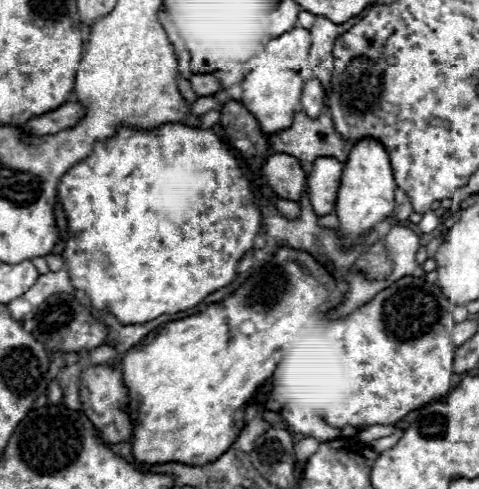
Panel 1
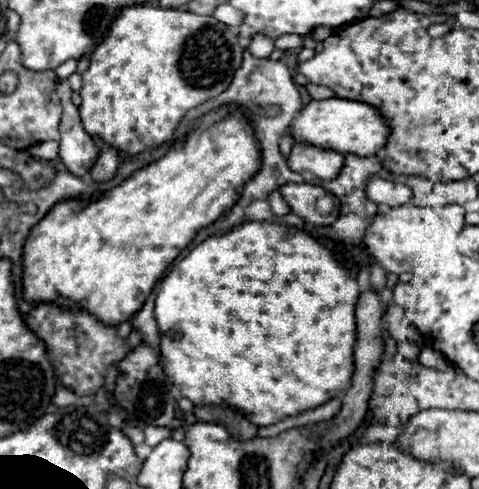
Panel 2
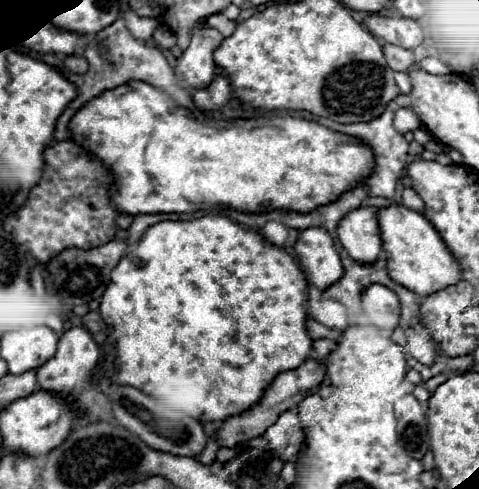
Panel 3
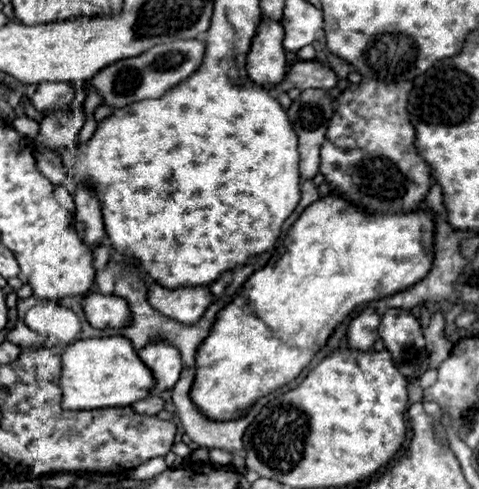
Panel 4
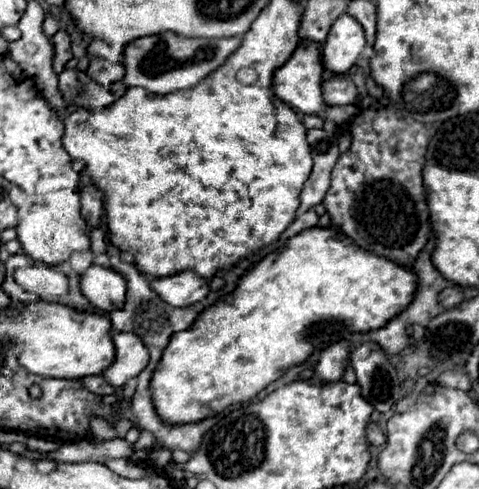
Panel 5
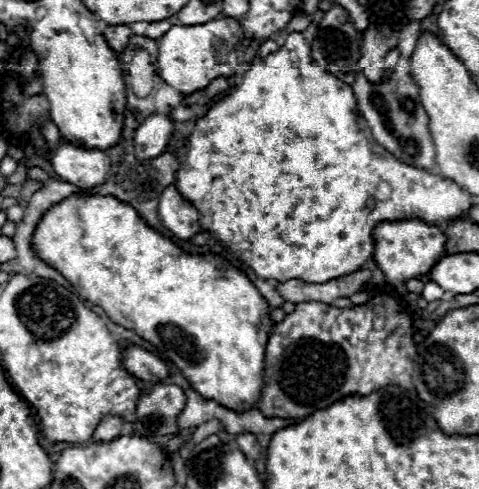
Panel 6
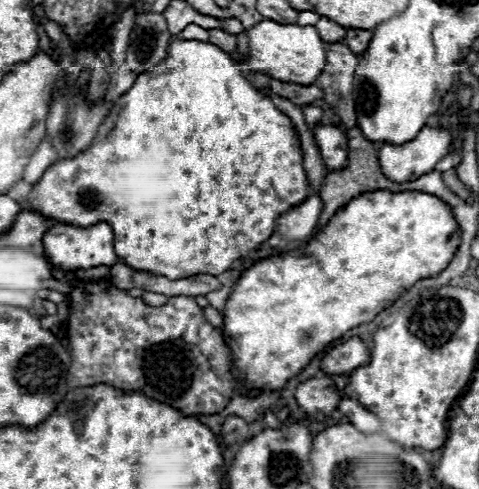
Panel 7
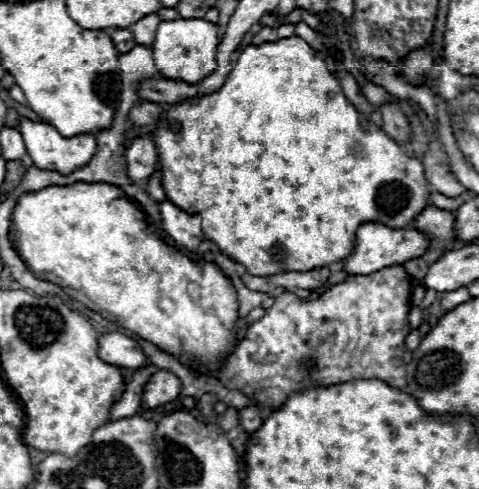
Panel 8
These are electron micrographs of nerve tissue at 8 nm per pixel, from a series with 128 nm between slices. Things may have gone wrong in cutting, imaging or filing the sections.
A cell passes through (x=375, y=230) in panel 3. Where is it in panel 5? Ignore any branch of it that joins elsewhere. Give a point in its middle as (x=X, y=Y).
(x=132, y=357)

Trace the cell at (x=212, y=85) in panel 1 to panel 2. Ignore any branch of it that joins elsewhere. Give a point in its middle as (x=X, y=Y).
(x=397, y=327)

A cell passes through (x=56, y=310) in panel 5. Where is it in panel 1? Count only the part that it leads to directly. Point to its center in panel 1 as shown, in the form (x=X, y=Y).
(x=365, y=196)

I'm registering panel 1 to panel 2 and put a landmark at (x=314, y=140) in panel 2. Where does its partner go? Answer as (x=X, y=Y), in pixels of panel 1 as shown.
(x=354, y=189)

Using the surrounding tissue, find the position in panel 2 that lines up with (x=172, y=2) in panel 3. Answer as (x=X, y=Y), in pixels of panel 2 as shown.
(x=18, y=123)

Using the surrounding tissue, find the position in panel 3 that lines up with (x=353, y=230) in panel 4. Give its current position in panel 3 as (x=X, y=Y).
(x=154, y=168)

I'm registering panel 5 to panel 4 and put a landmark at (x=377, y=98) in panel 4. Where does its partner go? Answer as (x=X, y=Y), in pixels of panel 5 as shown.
(x=405, y=130)

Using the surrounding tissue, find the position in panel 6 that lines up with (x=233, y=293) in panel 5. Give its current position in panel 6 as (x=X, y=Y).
(x=191, y=254)

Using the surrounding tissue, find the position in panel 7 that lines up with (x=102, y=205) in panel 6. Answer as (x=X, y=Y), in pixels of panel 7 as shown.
(x=376, y=205)

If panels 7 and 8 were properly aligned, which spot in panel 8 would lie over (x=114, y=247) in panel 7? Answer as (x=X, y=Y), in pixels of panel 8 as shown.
(x=364, y=247)

